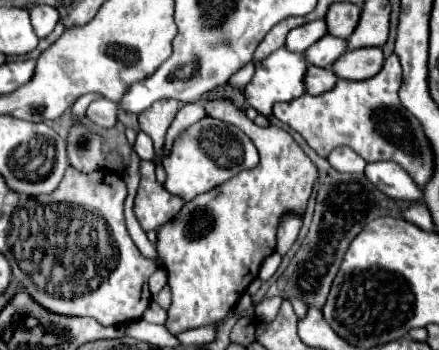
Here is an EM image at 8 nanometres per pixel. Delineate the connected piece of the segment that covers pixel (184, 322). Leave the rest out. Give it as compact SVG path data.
M204 102L204 110L208 116L230 122L238 126L244 134L248 134L254 146L258 148L260 162L256 168L240 172L222 186L216 186L214 190L204 192L194 200L186 202L182 210L174 216L174 220L158 228L156 250L158 250L158 258L162 260L162 266L168 272L168 284L172 288L172 304L168 308L168 320L166 320L166 328L172 334L178 334L188 328L208 326L226 318L228 310L238 304L248 284L258 278L262 260L272 252L276 252L274 248L276 232L282 216L300 214L300 218L304 218L312 194L312 186L318 180L318 168L286 130L278 126L268 126L268 128L256 126L246 116L246 110L238 110L234 102Z

